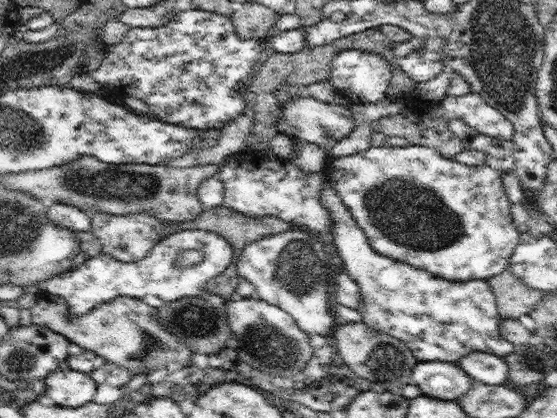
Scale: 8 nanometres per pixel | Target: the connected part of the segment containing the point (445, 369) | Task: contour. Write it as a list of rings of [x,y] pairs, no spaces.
[[[450,361],[418,362],[413,367],[411,381],[422,393],[426,391],[426,395],[446,401],[458,399],[476,384],[457,362]]]

